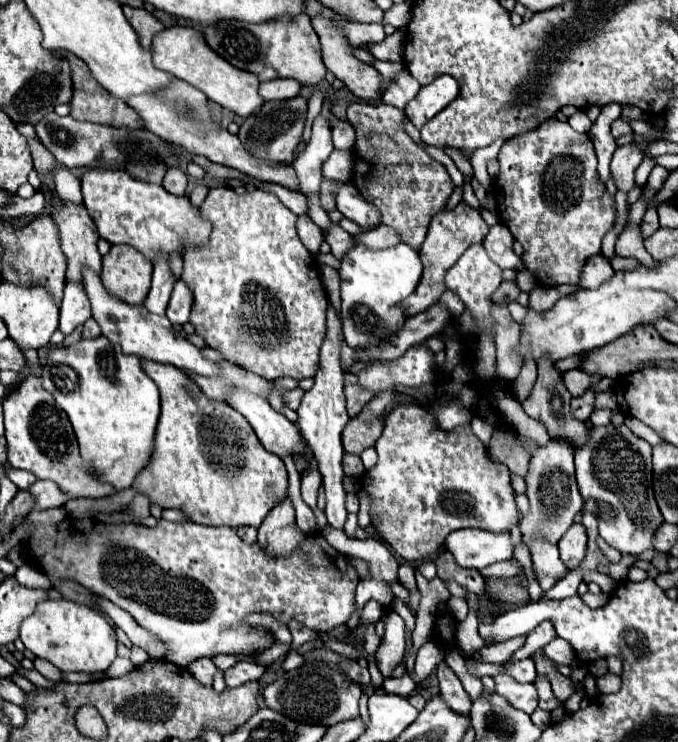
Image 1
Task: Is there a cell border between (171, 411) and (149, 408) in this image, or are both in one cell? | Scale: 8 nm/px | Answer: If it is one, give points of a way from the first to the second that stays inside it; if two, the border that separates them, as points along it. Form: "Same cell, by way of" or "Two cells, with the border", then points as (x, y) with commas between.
Two cells, with the border (132, 486), (136, 476), (150, 463), (161, 414), (158, 386), (144, 372), (141, 359)

